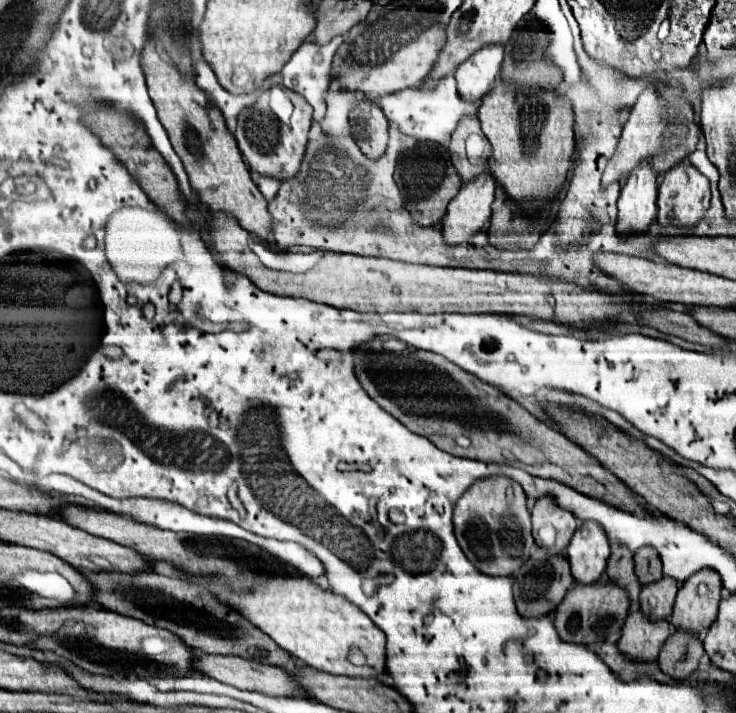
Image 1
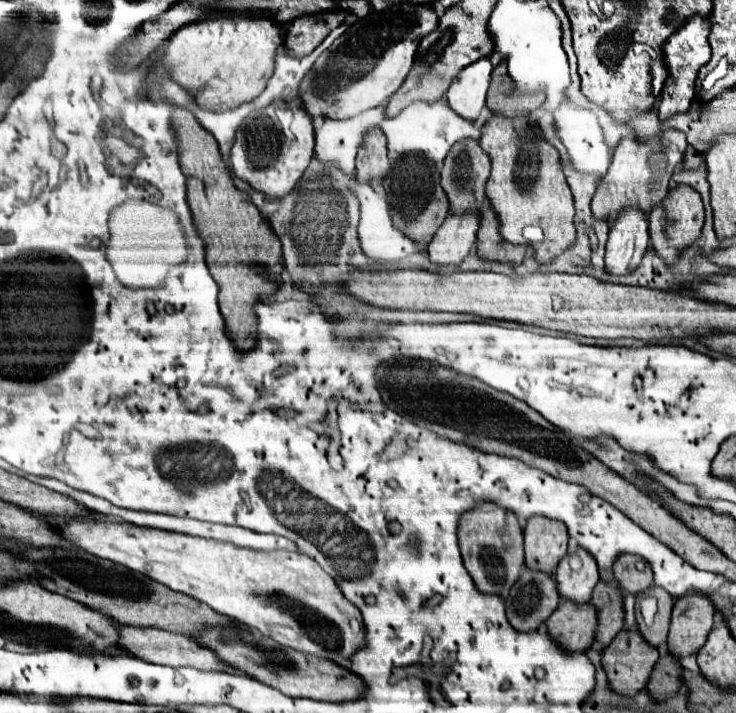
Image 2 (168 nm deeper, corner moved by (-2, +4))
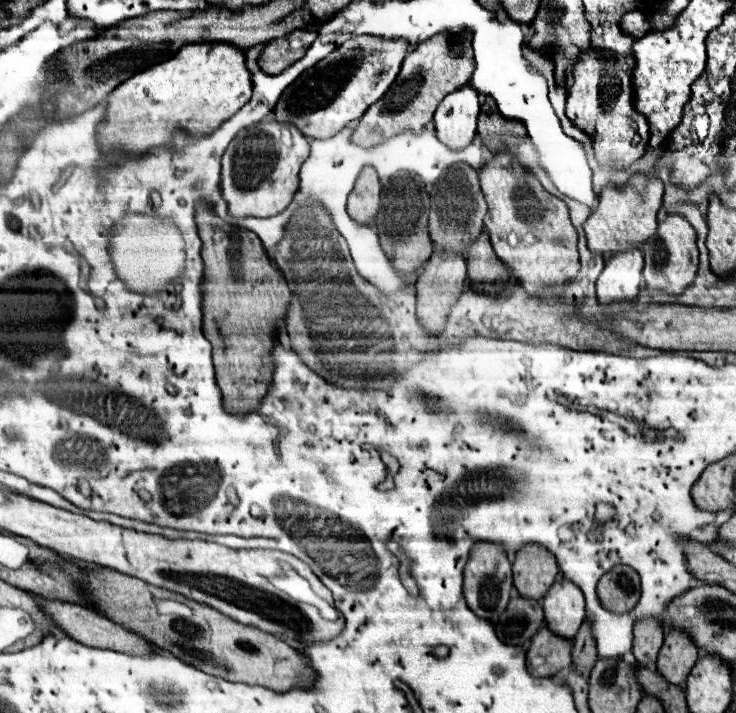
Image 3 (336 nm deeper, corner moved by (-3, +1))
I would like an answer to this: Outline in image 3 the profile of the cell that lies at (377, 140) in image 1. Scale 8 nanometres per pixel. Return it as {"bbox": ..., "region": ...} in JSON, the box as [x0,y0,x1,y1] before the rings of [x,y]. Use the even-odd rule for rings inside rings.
{"bbox":[347,168,381,224],"region":[[[365,168],[359,174],[353,192],[349,194],[347,202],[349,216],[357,220],[357,224],[371,224],[371,220],[379,210],[379,194],[381,194],[381,184],[377,172],[373,168]]]}

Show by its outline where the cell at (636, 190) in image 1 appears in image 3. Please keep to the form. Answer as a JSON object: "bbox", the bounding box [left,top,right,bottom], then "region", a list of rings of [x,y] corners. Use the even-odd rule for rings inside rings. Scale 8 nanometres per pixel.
{"bbox":[597,248,643,304],"region":[[[633,248],[617,256],[611,256],[597,280],[597,300],[601,304],[611,304],[619,300],[633,302],[643,282],[641,272],[643,272],[641,250]]]}

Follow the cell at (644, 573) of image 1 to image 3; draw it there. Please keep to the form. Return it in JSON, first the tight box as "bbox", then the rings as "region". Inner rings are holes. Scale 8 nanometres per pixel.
{"bbox":[597,566,641,612],"region":[[[629,566],[611,568],[599,580],[597,596],[609,612],[631,612],[641,596],[639,574]]]}

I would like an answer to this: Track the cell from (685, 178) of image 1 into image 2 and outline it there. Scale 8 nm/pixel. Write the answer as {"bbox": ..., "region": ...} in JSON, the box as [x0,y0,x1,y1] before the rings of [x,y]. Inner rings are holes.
{"bbox":[648,185,704,263],"region":[[[678,185],[668,191],[668,195],[660,205],[654,205],[654,209],[648,215],[648,221],[650,221],[650,241],[652,241],[650,247],[656,249],[656,253],[666,263],[674,263],[676,257],[700,237],[704,225],[702,197],[700,193],[696,193],[696,189],[688,185]]]}

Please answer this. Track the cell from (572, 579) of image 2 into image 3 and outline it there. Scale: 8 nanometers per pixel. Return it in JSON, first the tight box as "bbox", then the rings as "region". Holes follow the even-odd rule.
{"bbox":[541,578,585,640],"region":[[[557,578],[553,588],[543,598],[541,606],[545,612],[543,624],[553,634],[565,640],[573,640],[577,628],[585,620],[585,600],[581,590],[573,582],[565,578]]]}

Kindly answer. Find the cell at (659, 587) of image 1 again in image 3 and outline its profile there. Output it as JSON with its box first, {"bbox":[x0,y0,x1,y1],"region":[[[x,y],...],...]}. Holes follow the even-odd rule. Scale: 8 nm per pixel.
{"bbox":[633,620,663,664],"region":[[[657,620],[637,622],[635,624],[635,638],[633,638],[633,656],[637,664],[651,664],[657,660],[657,654],[663,644],[663,628]]]}

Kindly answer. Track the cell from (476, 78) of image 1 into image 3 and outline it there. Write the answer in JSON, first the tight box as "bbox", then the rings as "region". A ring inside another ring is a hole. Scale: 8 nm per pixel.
{"bbox":[433,86,479,150],"region":[[[463,86],[453,94],[447,94],[439,104],[433,120],[437,138],[453,148],[461,150],[471,144],[477,132],[479,116],[479,94],[471,86]]]}

